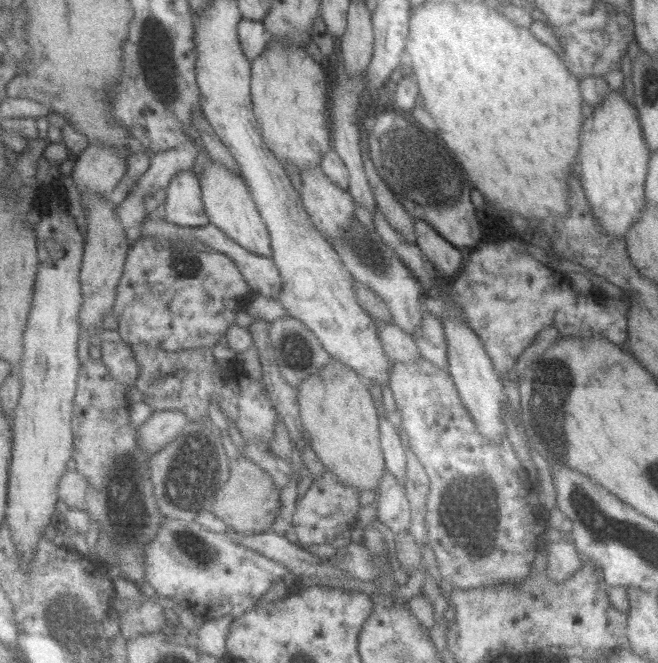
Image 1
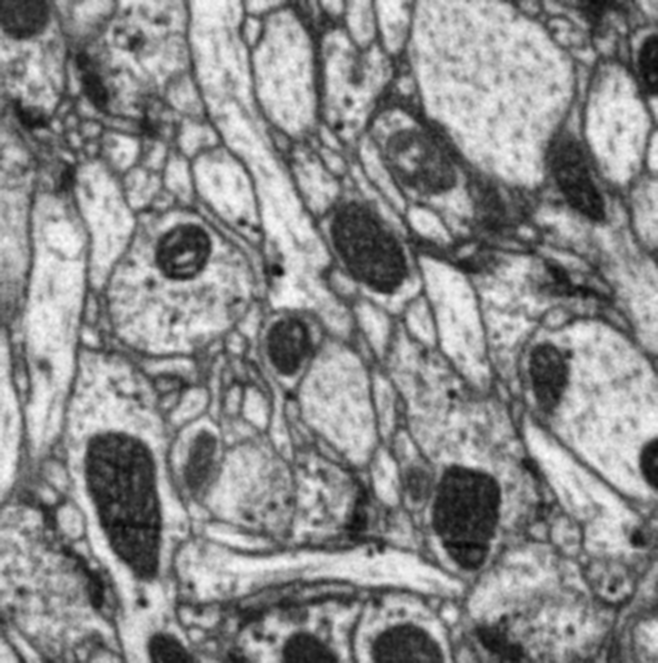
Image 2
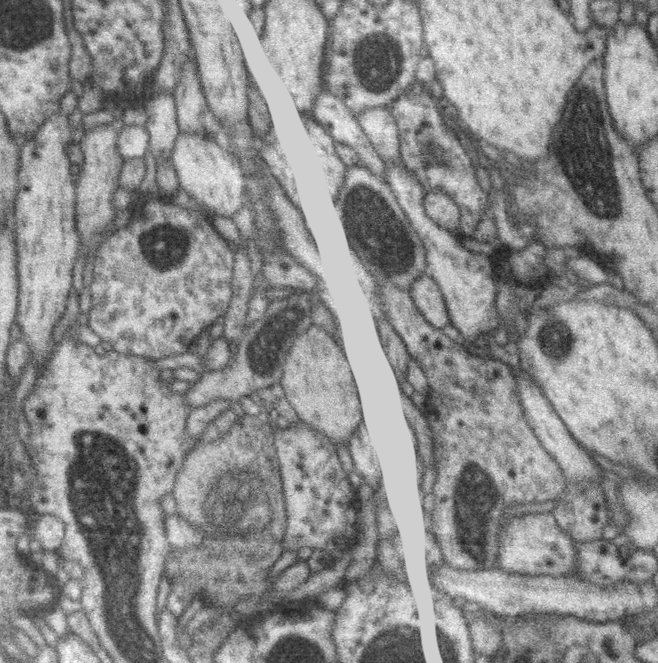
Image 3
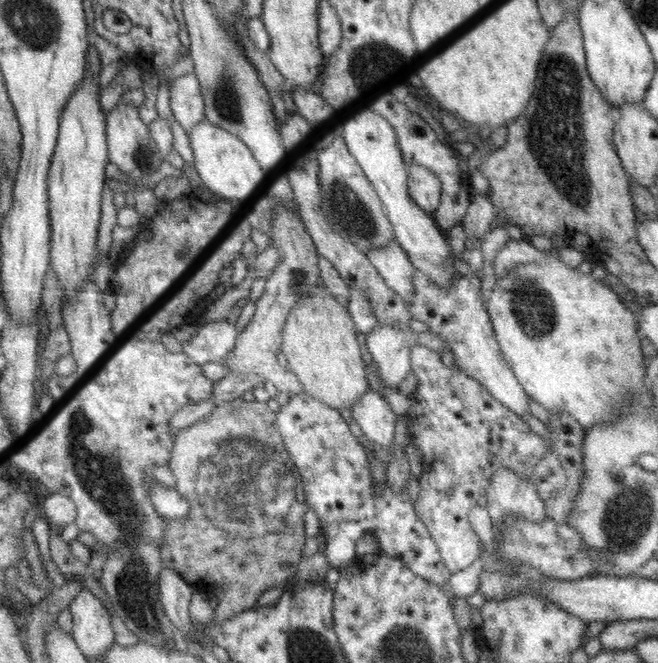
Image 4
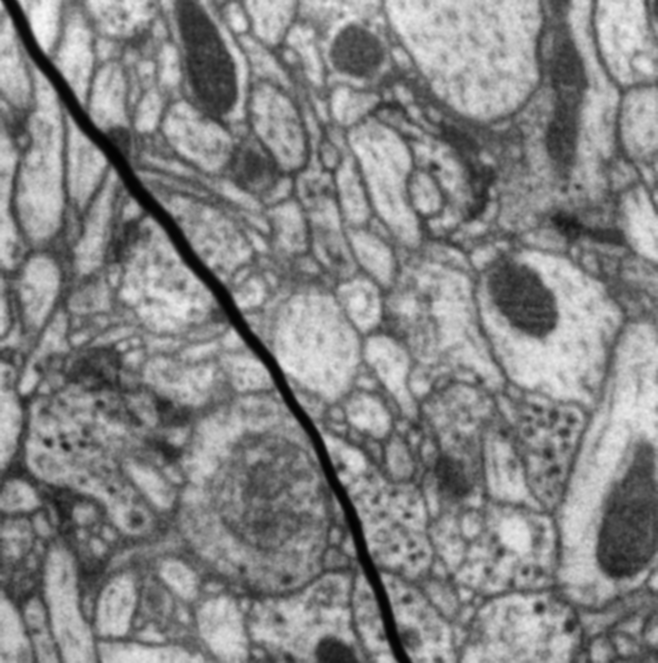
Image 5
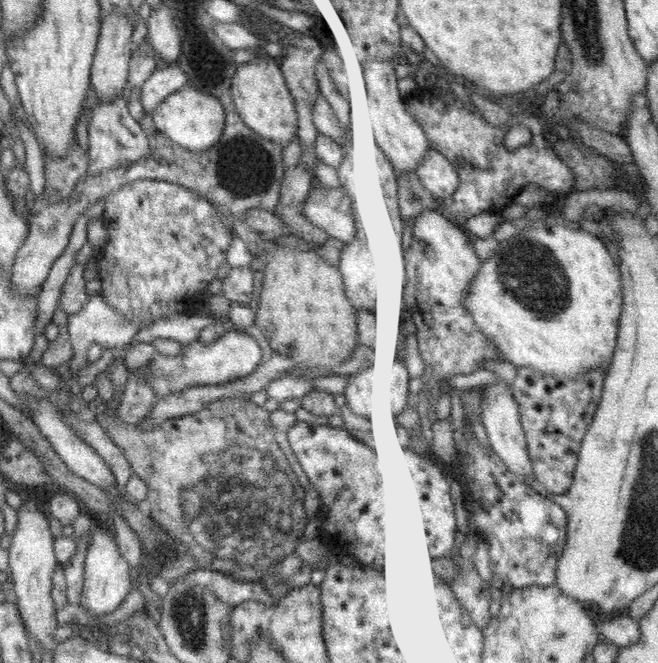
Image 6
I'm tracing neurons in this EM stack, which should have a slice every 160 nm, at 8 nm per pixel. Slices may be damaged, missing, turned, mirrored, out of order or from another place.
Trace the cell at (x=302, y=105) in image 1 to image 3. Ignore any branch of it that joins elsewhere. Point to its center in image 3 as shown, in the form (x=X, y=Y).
(x=292, y=45)

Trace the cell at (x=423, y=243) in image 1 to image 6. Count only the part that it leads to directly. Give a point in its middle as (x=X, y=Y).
(x=437, y=175)

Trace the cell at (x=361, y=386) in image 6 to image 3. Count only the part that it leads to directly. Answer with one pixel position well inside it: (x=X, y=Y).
(x=367, y=456)

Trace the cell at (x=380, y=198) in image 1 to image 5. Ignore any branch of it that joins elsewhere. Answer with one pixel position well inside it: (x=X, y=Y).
(x=347, y=107)

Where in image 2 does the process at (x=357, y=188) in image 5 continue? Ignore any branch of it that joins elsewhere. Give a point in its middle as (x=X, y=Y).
(x=385, y=268)

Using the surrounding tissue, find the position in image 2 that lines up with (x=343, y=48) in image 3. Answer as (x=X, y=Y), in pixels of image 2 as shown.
(x=328, y=53)

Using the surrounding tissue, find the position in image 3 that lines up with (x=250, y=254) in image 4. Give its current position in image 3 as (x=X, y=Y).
(x=246, y=273)

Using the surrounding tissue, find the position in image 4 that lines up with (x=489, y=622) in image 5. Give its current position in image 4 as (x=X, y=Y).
(x=495, y=611)

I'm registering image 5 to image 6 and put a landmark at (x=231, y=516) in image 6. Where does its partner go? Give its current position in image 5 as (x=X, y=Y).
(x=264, y=505)

